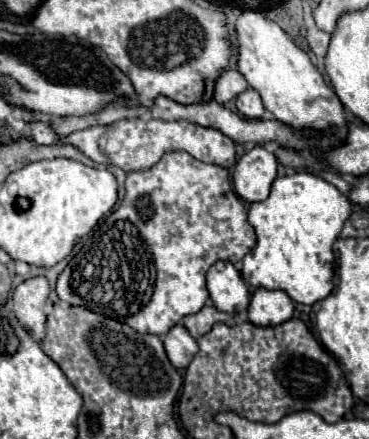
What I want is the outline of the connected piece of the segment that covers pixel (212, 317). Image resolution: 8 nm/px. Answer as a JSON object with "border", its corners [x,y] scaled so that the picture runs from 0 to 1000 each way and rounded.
{"border":[[[561,692],[556,702],[545,702],[534,715],[518,715],[518,720],[501,720],[496,724],[496,738],[501,747],[518,756],[523,770],[545,770],[550,761],[561,761],[588,733],[604,733],[615,743],[631,743],[637,729],[626,715],[610,715],[610,711],[593,711],[583,697]]]}

